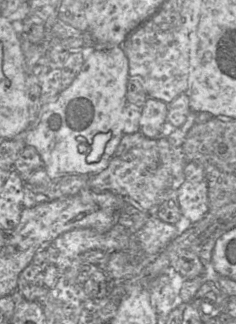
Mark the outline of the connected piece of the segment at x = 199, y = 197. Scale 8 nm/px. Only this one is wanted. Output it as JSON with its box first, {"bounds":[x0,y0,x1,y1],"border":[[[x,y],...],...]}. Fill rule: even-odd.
{"bounds":[176,162,209,224],"border":[[[186,162],[176,197],[182,216],[192,224],[200,221],[209,211],[207,180],[200,164]]]}

